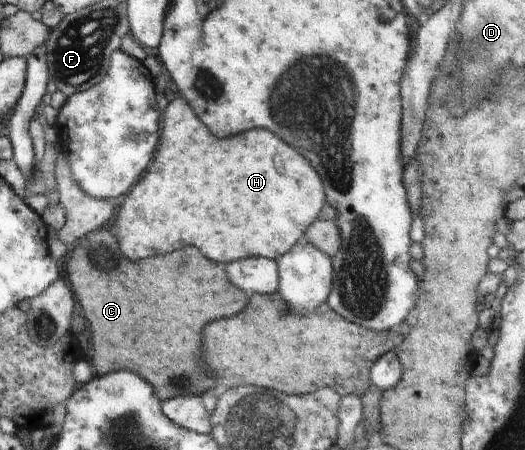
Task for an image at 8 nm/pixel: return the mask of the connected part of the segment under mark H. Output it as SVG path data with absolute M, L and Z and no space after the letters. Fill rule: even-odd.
M183 97L169 102L165 109L164 118L161 147L156 150L151 161L153 165L150 164L147 167L145 170L147 173L144 173L141 179L129 190L123 204L118 205L118 219L116 224L112 226L114 235L117 235L117 239L119 239L121 253L125 257L129 257L131 261L137 261L139 257L153 257L153 255L161 255L161 253L171 253L171 251L179 249L181 245L195 245L197 249L201 249L201 253L205 257L209 257L211 261L217 261L217 263L229 263L229 261L235 261L237 257L239 259L241 257L265 257L277 261L297 242L301 241L305 230L318 219L319 211L326 204L326 193L323 185L321 185L319 175L305 161L305 157L301 157L301 153L297 153L291 145L281 141L271 131L253 129L253 131L245 131L245 133L239 133L239 135L229 137L229 139L217 139L213 133L209 133L209 129L205 129L205 125L199 121L199 117L193 113L193 109L189 107L189 103Z

